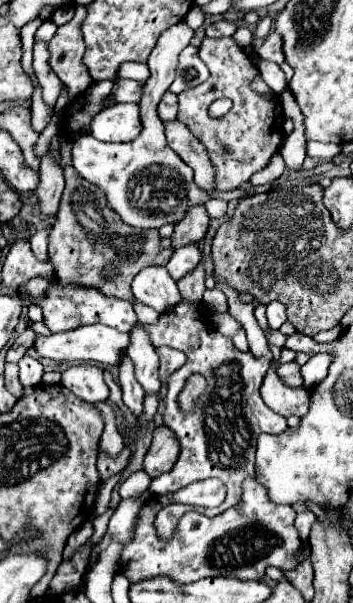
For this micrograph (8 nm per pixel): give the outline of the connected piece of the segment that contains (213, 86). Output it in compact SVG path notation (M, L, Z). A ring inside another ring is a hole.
M204 37L200 59L204 59L210 69L210 77L202 85L178 95L178 121L182 121L206 145L216 167L216 189L232 191L260 171L280 149L284 137L284 113L280 113L280 123L276 123L276 99L262 97L250 89L256 67L234 39ZM220 97L232 99L232 109L220 119L210 119L208 105Z

